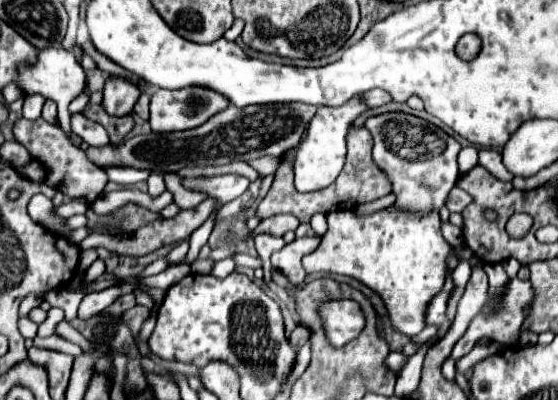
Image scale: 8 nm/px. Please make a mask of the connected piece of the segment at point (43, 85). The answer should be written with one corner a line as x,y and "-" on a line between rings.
49,49
49,51
39,51
37,63
33,67
21,67
19,71
19,79
17,83
21,85
21,89
31,95
31,93
39,93
47,99
53,99
59,107
59,119
61,119
61,129
65,133
69,133
69,111
67,105
81,95
87,89
87,75
83,71
83,67
79,65
79,61
75,59
75,55
67,49

